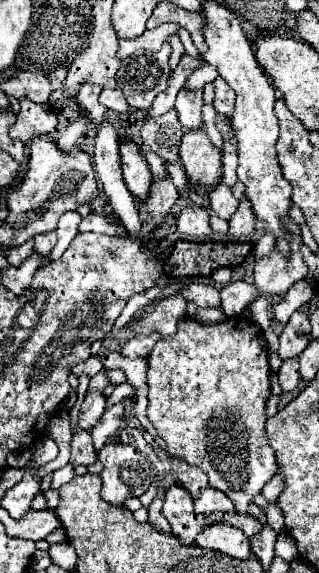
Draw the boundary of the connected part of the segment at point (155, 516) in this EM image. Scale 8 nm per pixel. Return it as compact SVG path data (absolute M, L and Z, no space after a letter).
M157 493L155 501L149 505L149 521L157 527L157 529L165 529L165 517L161 515L161 505L163 505L163 499L165 499L165 493Z

